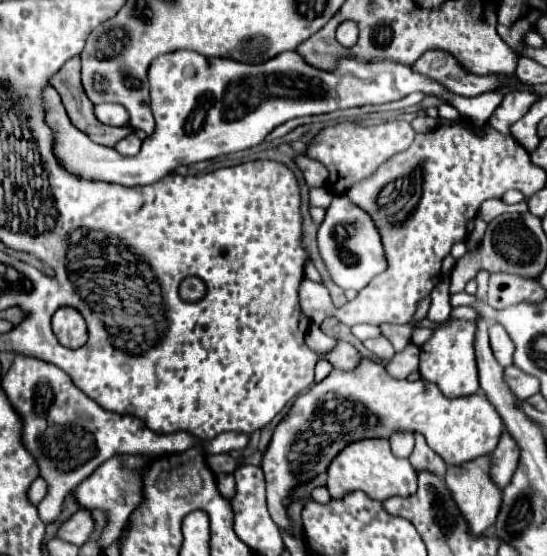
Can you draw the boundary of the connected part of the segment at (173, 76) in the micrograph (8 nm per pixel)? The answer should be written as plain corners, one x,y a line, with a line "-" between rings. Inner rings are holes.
177,50
153,60
153,66
148,70
148,82
151,84
155,132
143,140
139,154
133,158
91,142
71,124
57,90
45,88
47,122
55,132
53,152
61,164
79,176
95,180
107,180
123,186
153,184
171,174
177,166
189,166
257,146
275,126
297,116
325,114
363,104
383,104
399,100
411,92
423,92
443,96
461,112
463,120
473,126
481,126
503,100
501,92
485,92
473,98
451,94
441,84
411,72
409,66
391,62
363,64
361,60
339,60
339,68
335,68
335,72
319,72
297,52
283,52
255,66
229,58
205,58
191,50

